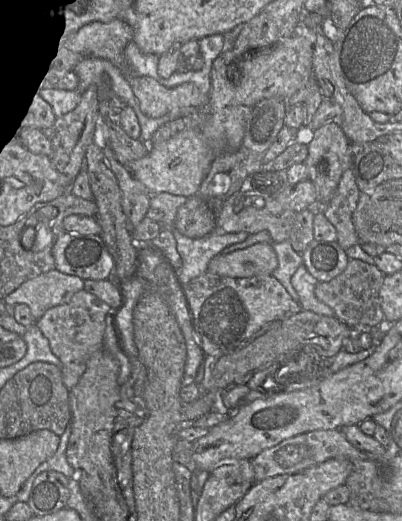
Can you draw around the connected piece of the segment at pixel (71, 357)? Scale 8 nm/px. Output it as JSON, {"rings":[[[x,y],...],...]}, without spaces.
{"rings":[[[83,289],[76,292],[68,302],[48,309],[35,321],[37,328],[49,341],[51,351],[62,363],[63,383],[68,390],[78,383],[89,357],[103,348],[105,320],[113,312],[107,303]]]}

